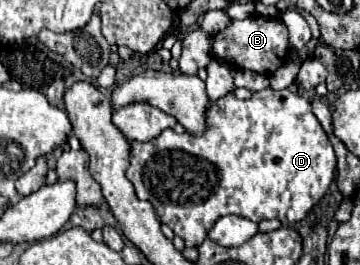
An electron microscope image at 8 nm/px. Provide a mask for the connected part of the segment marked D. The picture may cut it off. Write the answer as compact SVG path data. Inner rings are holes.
M267 87L245 101L235 95L225 95L215 101L211 109L207 129L201 135L179 135L173 129L165 129L153 141L131 143L127 179L133 183L137 197L149 201L159 221L169 225L175 235L183 237L187 247L199 247L215 225L215 219L223 215L239 215L255 223L279 219L283 225L305 219L327 193L337 167L333 145L313 115L309 99L289 89L273 91Z

